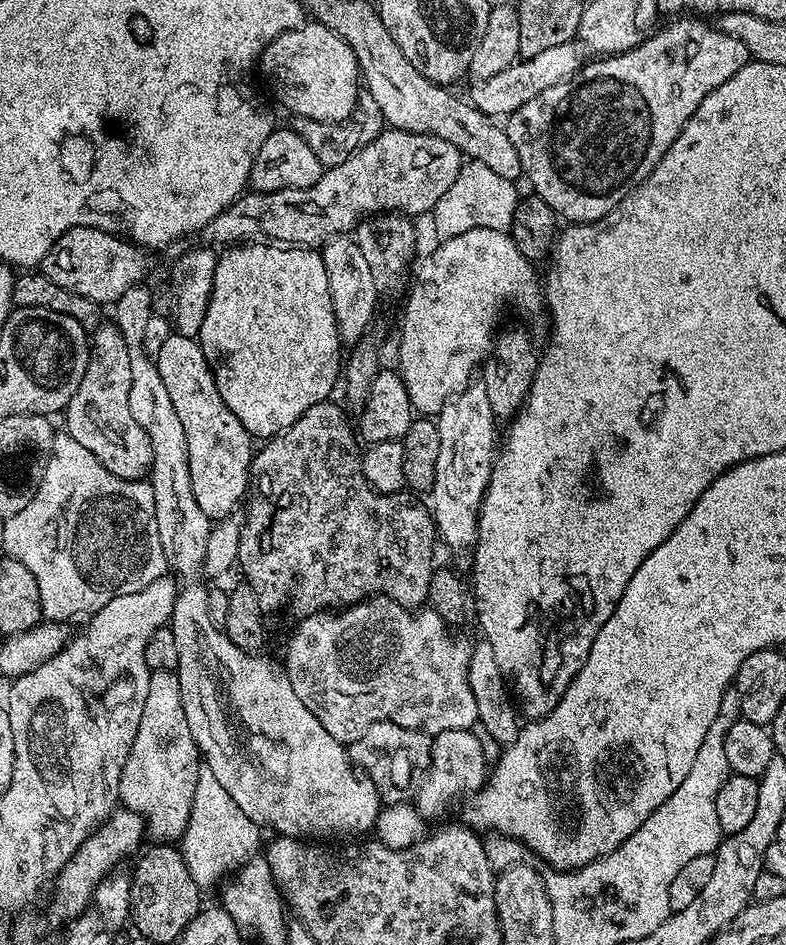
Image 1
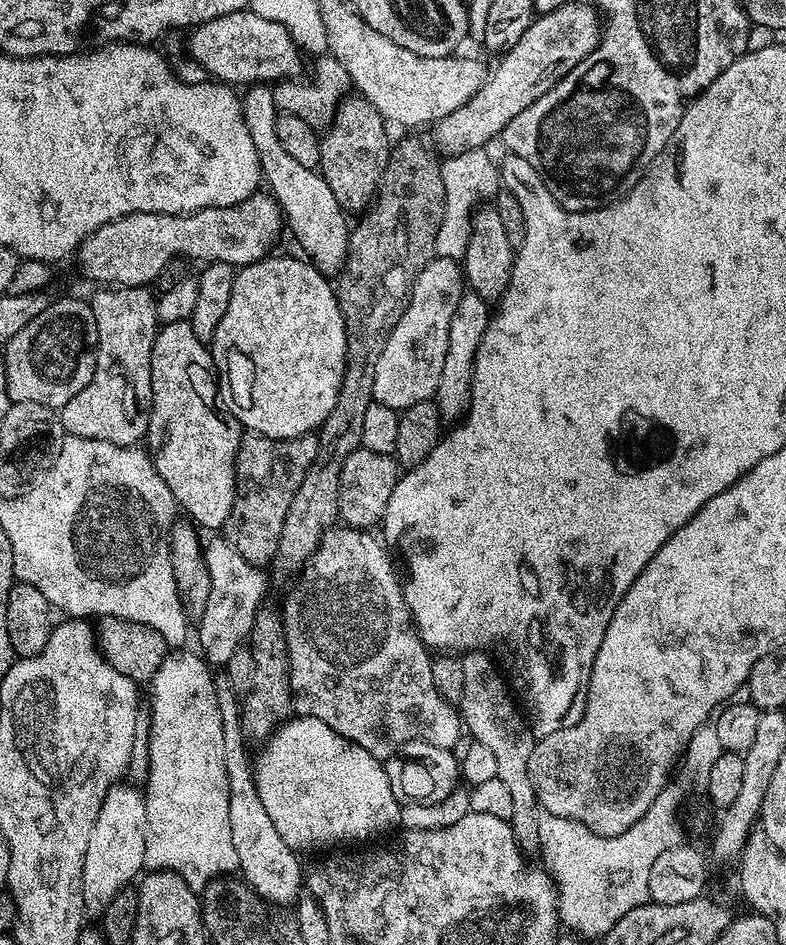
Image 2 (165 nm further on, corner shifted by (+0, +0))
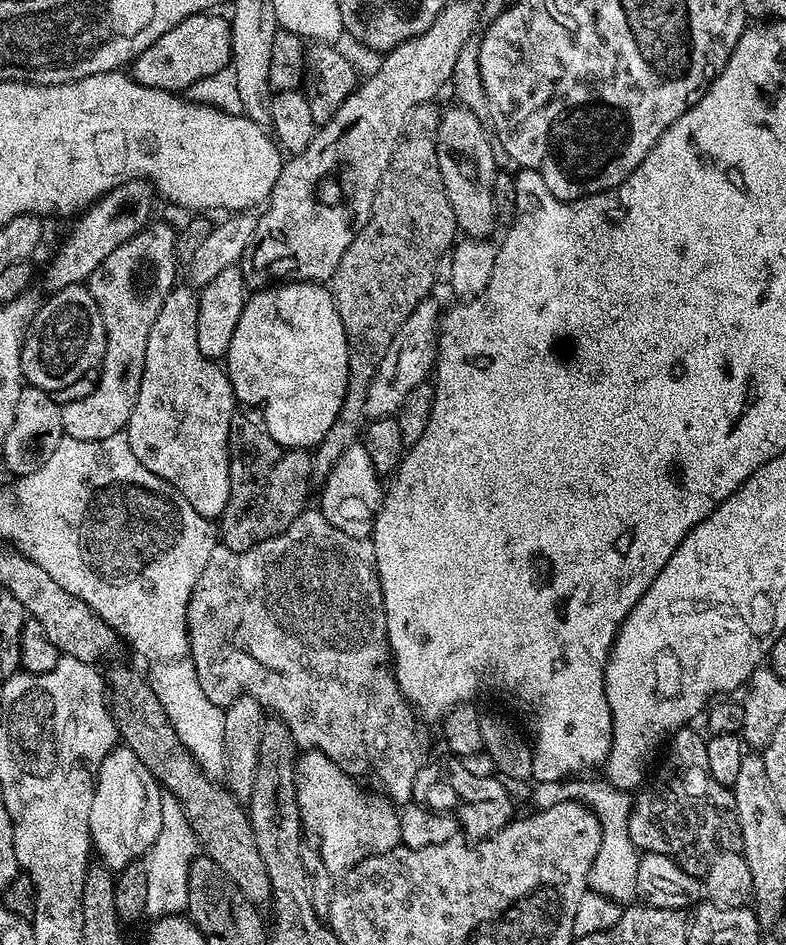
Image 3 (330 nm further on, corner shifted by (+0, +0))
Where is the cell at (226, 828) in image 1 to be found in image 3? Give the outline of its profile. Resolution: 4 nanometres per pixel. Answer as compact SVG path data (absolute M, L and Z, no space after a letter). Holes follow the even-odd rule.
M163 795L162 830L158 830L158 838L148 847L143 857L146 866L146 906L147 915L159 918L169 914L180 914L188 907L188 871L198 855L198 841L194 830L184 824L180 809L173 804L176 797Z

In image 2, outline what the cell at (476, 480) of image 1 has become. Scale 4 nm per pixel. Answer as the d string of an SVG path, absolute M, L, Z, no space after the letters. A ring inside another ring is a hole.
M469 291L461 299L460 306L452 317L446 362L440 365L436 386L440 415L445 421L456 419L459 421L469 407L469 397L472 394L472 374L480 346L484 343L484 331L488 329L490 323L488 308L490 308L489 301L483 300L476 292Z

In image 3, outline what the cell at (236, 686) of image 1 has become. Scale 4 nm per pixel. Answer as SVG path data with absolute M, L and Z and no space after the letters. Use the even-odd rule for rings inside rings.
M308 750L304 757L295 761L295 784L297 806L300 808L300 822L303 831L313 836L315 847L320 850L322 862L333 874L343 874L358 862L374 854L401 847L400 816L387 795L375 796L364 788L359 788L357 781L342 771L324 751Z

